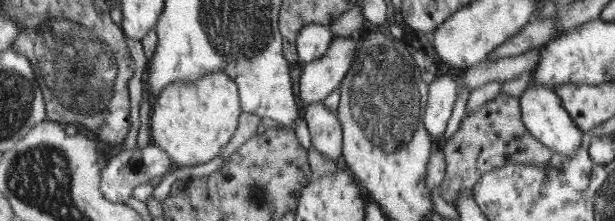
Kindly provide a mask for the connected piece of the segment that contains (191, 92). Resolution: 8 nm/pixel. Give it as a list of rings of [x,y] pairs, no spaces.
[[[210,72],[194,81],[170,83],[152,105],[151,144],[158,146],[178,167],[203,165],[220,155],[238,127],[241,114],[237,82],[224,72]]]

